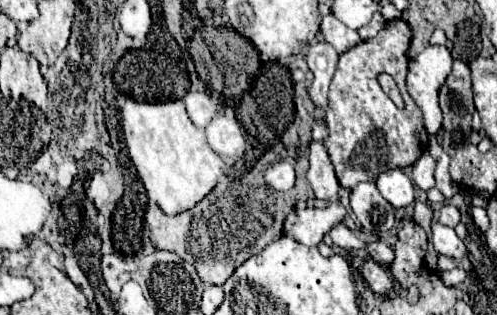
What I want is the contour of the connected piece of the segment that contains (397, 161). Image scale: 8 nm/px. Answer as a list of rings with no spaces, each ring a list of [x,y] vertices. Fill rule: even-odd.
[[[393,19],[387,21],[387,25],[379,31],[377,37],[361,41],[359,45],[351,47],[349,51],[339,55],[339,63],[329,87],[329,113],[325,117],[327,127],[329,127],[329,137],[325,141],[327,153],[331,163],[335,165],[335,173],[337,179],[341,183],[341,187],[345,189],[353,189],[359,181],[375,181],[379,173],[389,171],[389,169],[397,169],[397,167],[409,167],[413,165],[421,153],[427,149],[427,131],[423,127],[423,117],[421,117],[421,109],[415,105],[415,101],[411,99],[405,79],[407,79],[407,67],[409,67],[409,45],[411,45],[411,27],[403,21],[403,19]],[[379,73],[389,73],[401,95],[405,101],[405,109],[399,109],[379,87],[377,83],[377,75]]]

